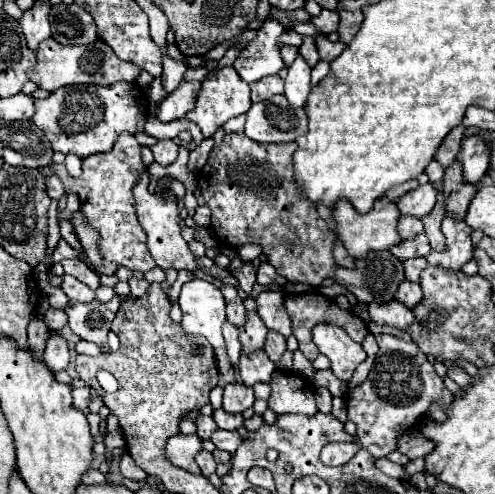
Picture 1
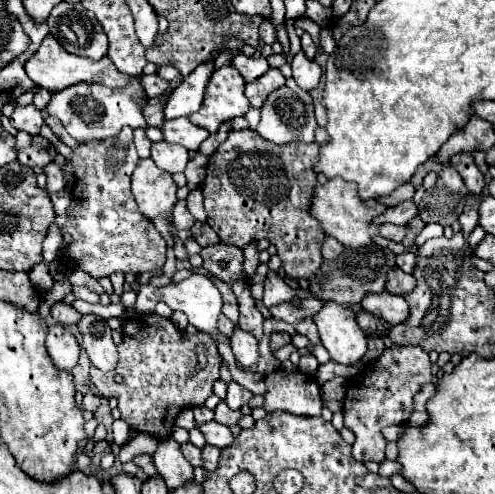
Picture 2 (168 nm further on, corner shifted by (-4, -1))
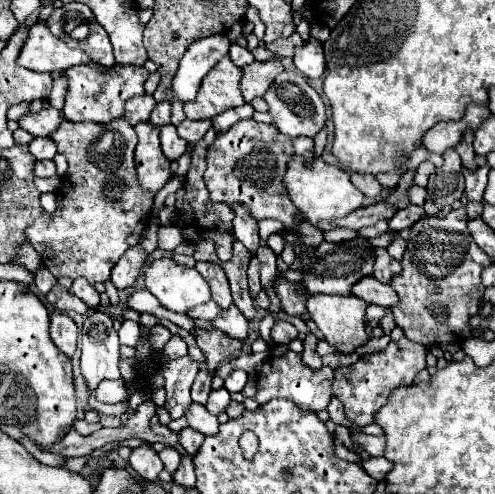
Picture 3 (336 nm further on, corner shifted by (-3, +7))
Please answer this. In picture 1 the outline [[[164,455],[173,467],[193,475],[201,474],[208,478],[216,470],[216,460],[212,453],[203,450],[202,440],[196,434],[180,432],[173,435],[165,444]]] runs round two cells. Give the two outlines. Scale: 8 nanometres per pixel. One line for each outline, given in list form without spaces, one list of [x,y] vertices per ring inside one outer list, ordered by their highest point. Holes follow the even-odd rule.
[[[180,432],[168,439],[165,444],[164,455],[173,467],[188,471],[193,475],[200,475],[201,469],[194,461],[194,457],[201,450],[203,450],[202,440],[198,435]]]
[[[201,450],[194,457],[194,461],[198,464],[198,467],[201,469],[201,475],[206,476],[207,478],[215,473],[216,470],[216,460],[212,457],[212,453],[209,451]]]

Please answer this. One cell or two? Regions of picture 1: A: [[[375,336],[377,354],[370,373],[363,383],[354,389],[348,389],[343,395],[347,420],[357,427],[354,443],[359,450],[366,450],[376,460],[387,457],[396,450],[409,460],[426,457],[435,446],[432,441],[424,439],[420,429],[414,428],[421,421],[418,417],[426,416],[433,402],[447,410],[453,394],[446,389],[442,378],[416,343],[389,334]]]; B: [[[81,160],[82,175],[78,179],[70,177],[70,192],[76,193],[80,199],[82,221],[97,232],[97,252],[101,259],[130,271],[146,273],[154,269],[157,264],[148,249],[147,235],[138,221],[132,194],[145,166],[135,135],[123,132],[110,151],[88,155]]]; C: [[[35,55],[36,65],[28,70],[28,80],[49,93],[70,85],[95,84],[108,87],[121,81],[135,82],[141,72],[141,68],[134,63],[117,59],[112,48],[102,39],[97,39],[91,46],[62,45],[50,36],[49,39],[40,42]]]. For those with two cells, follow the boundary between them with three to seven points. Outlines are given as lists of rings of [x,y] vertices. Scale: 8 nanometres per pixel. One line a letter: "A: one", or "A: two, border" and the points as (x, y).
A: two, border (414, 428), (399, 437), (396, 443), (397, 449)
B: one
C: one

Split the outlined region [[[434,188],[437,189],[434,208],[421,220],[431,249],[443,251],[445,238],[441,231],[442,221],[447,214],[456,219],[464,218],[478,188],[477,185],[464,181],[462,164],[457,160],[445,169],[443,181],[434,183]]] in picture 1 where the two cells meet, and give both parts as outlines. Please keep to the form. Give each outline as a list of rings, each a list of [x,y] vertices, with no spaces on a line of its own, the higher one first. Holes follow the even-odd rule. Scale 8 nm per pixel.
[[[454,160],[454,163],[445,169],[443,188],[447,214],[456,219],[464,218],[478,188],[477,185],[464,181],[463,167],[460,161]]]
[[[443,181],[434,183],[437,189],[437,199],[434,208],[428,215],[421,218],[424,225],[424,232],[428,236],[431,249],[443,251],[445,249],[445,238],[441,231],[441,224],[447,215],[446,198],[444,196]]]

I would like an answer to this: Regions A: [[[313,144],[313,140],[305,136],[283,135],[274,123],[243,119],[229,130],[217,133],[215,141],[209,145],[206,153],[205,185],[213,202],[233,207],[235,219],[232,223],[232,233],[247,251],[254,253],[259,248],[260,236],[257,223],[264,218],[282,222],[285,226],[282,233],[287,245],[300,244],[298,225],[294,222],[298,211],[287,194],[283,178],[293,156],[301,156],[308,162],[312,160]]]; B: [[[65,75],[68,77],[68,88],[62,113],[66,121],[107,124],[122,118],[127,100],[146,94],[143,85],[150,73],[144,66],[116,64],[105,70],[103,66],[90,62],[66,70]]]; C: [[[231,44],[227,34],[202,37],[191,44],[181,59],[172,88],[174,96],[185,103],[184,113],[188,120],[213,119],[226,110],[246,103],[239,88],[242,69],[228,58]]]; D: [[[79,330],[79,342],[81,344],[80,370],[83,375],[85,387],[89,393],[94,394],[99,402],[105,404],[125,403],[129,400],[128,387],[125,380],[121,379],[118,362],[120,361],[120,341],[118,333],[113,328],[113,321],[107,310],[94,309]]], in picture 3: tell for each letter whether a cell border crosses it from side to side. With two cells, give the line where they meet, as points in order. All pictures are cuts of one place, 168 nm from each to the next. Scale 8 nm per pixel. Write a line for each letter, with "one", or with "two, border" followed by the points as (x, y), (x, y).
A: two, border (231, 206), (235, 202), (241, 203), (257, 221)
B: one
C: two, border (227, 56), (225, 55), (204, 76), (194, 98), (185, 103)
D: two, border (120, 379), (104, 379), (94, 389), (93, 393)

